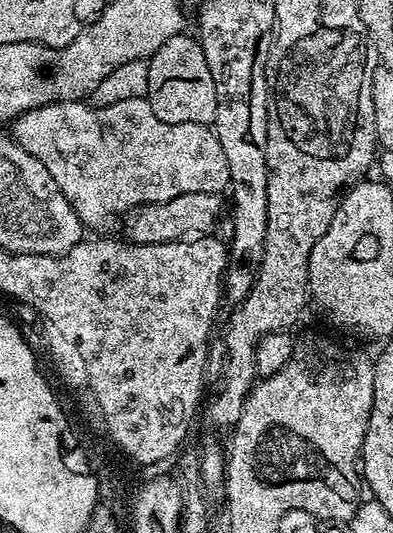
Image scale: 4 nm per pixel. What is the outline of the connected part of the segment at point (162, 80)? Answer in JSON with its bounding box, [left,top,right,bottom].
[147,34,217,125]

